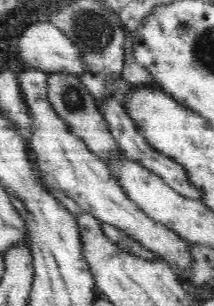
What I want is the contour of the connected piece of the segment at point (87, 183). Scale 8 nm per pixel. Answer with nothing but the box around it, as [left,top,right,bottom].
[18,70,193,274]

